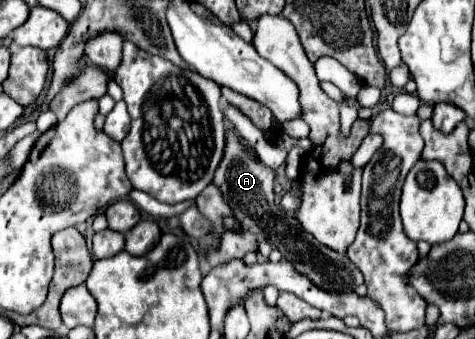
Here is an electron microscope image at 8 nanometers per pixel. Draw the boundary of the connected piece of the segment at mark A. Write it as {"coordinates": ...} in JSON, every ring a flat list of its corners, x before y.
{"coordinates":[[233,129,227,131,225,155,215,171,213,183,219,185,225,201,239,219,241,229,257,235,259,239,271,241,271,245,279,249,283,257,293,261,295,269,307,275,315,285,327,291,343,293,343,291,355,291,363,283,363,275,359,273,359,269,355,269,355,265,351,265,351,261,345,255,339,255,333,249,327,249,325,245,315,241,311,233,303,231,297,219,279,215,279,207,275,205,275,193,273,193,273,183,275,183,273,169,263,167,261,161,253,161,247,153,243,153,243,145]]}

